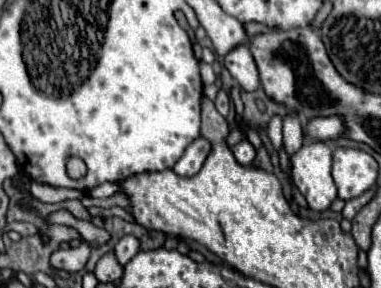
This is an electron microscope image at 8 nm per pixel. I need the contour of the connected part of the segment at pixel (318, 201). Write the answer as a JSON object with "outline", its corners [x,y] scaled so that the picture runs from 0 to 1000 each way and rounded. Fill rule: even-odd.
{"outline":[[[827,490],[795,503],[764,538],[764,622],[795,670],[811,719],[827,733],[861,729],[885,691],[885,649],[869,622],[869,510]]]}

